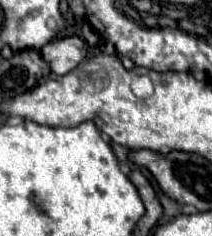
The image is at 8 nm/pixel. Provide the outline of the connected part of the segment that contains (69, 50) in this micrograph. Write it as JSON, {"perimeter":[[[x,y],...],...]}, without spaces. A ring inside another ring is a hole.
{"perimeter":[[[69,35],[69,37],[53,39],[47,45],[43,45],[41,55],[49,63],[53,73],[65,75],[83,61],[83,57],[87,55],[87,45],[81,37]]]}

